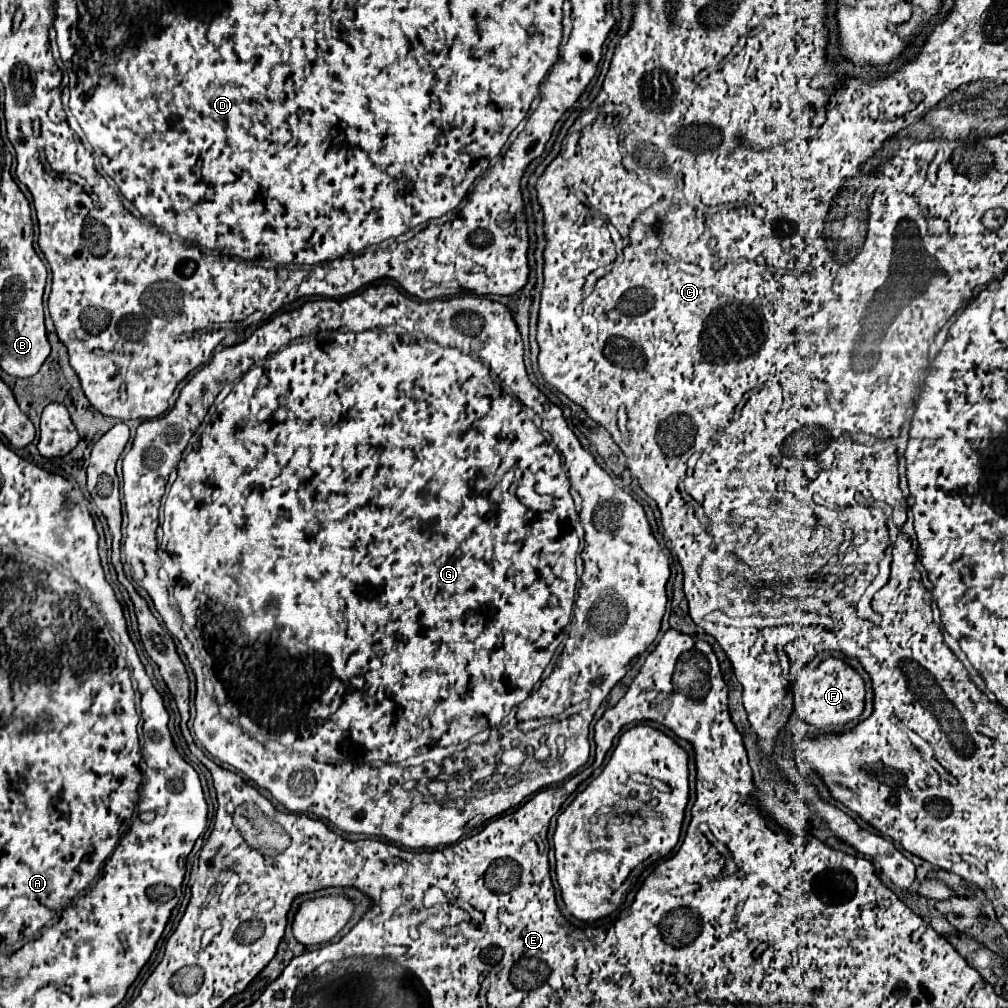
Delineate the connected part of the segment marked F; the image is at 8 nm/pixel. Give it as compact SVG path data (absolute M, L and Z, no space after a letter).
M826 658L808 674L808 684L796 694L794 710L802 714L808 724L820 730L844 726L850 720L858 718L864 710L864 680L844 660Z

